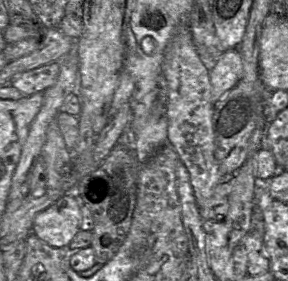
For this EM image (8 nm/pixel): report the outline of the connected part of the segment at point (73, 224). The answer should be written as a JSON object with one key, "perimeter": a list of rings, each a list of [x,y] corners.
{"perimeter":[[[67,193],[35,216],[32,233],[52,247],[67,247],[79,232],[80,223],[81,204],[74,193]]]}

